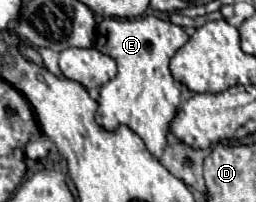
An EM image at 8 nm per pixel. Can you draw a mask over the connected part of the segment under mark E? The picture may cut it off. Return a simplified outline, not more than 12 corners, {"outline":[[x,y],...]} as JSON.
{"outline":[[155,16],[105,18],[117,62],[97,124],[159,158],[181,102],[169,60],[189,36]]}

